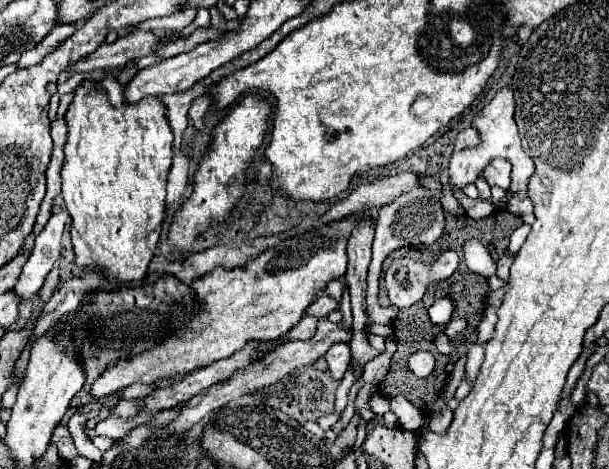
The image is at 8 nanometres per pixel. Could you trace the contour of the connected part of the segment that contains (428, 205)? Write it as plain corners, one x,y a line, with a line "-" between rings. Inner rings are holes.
420,187
408,195
402,195
400,199
396,199
390,205
384,205
378,211
376,237
372,243
372,263
368,269
368,293
366,293
368,327
372,323
386,325
386,323
393,322
396,313
399,313
399,308
395,305
383,308
378,303
378,279
380,279
380,267
382,267
382,261
386,259
386,255
390,255
392,251
396,251
400,247
410,247
410,245
418,245
418,243
434,243
436,239
440,239
442,229
444,229
442,205
438,201
438,195
426,187

